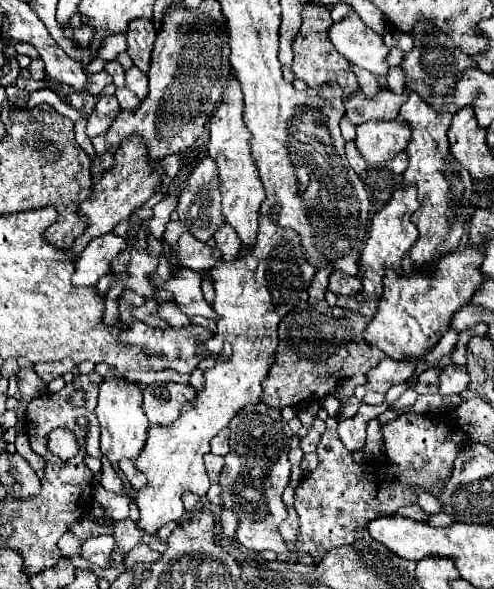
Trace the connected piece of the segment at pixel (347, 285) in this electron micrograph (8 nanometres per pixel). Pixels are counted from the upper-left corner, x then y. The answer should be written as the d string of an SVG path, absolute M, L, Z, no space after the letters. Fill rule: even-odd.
M335 269L329 279L329 291L337 293L337 295L355 295L361 291L361 279Z

